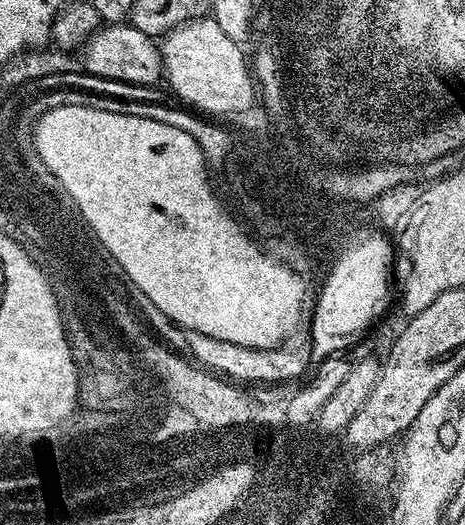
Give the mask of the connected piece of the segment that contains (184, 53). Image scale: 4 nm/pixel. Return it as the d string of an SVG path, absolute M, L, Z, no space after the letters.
M192 18L162 37L165 80L184 100L182 103L195 110L203 110L207 106L214 109L245 106L250 99L248 84L239 73L240 47L230 40L227 31L214 18L199 19Z

